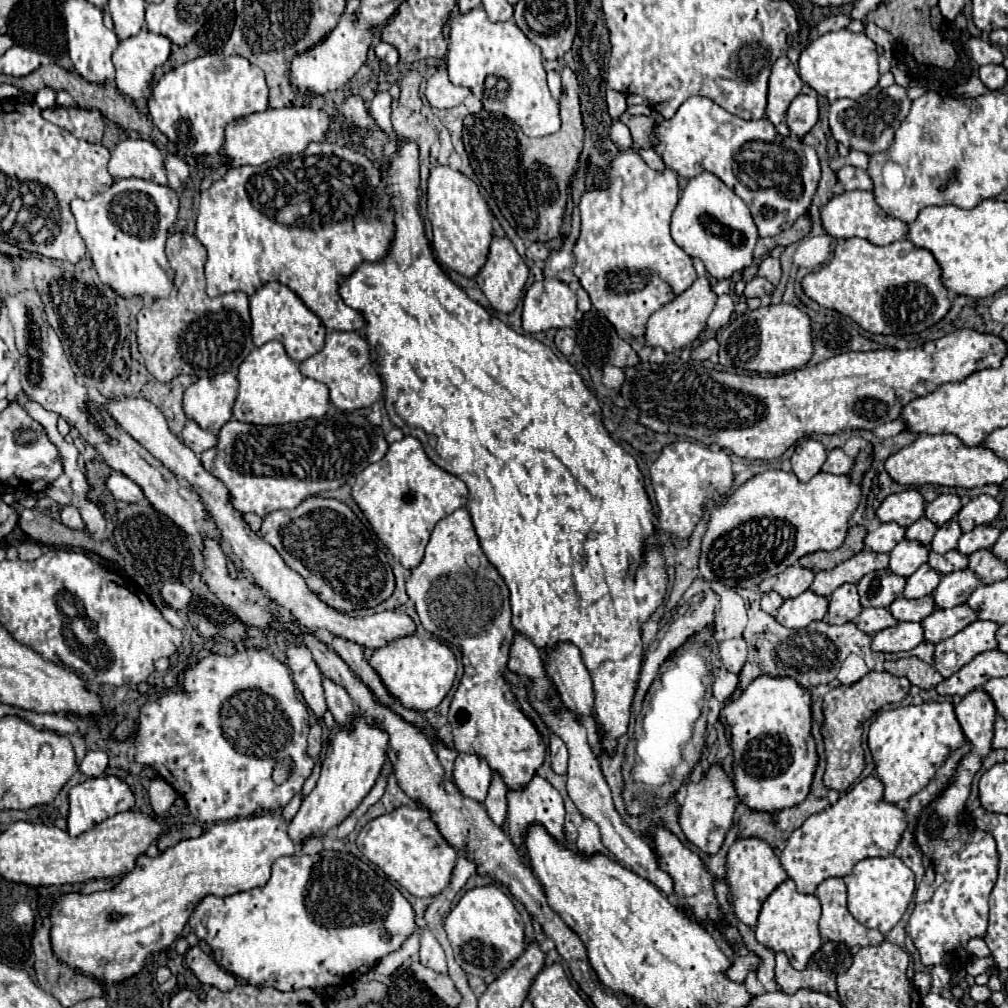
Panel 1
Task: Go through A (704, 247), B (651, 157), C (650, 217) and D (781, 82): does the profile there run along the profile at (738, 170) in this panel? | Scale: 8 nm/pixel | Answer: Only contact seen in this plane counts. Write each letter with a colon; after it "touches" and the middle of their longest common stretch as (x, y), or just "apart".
A: touches (734, 192)
B: touches (659, 156)
C: touches (673, 171)
D: touches (770, 121)

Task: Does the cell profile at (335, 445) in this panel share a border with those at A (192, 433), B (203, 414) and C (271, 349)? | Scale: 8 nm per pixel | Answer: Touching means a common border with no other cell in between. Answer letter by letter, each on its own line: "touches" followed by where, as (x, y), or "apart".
A: touches (211, 446)
B: touches (224, 424)
C: touches (277, 424)

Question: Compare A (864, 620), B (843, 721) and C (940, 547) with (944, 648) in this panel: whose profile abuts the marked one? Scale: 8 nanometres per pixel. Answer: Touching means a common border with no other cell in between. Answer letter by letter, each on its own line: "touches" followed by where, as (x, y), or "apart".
A: apart
B: apart
C: apart

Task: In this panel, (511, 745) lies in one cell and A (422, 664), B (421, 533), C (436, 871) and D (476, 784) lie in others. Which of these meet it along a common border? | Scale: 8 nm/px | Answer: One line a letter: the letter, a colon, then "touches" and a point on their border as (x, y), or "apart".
A: touches (441, 638)
B: touches (432, 533)
C: apart
D: touches (478, 756)

